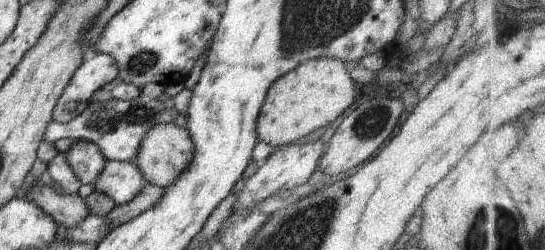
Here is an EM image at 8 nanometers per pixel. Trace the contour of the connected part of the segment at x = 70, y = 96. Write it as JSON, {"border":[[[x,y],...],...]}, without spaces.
{"border":[[[98,52],[85,59],[72,75],[68,87],[64,89],[54,111],[52,120],[66,124],[89,106],[92,95],[118,78],[119,71],[112,55]]]}

